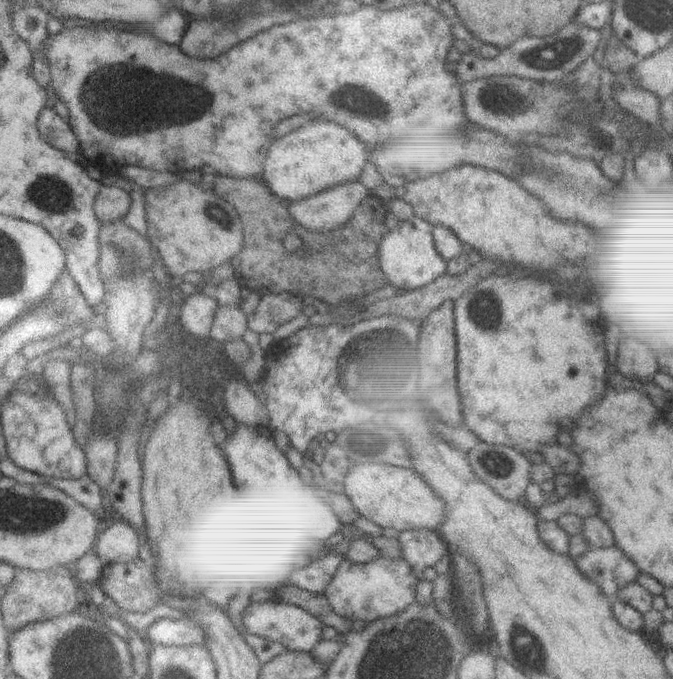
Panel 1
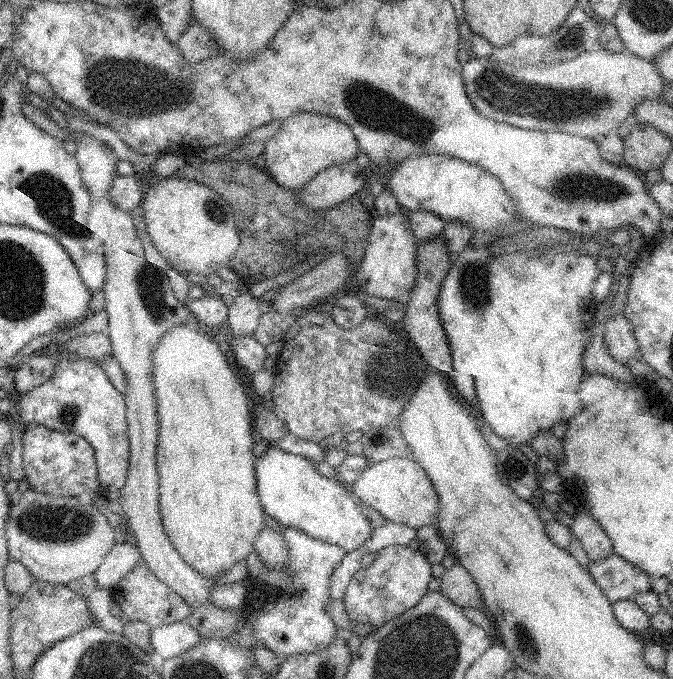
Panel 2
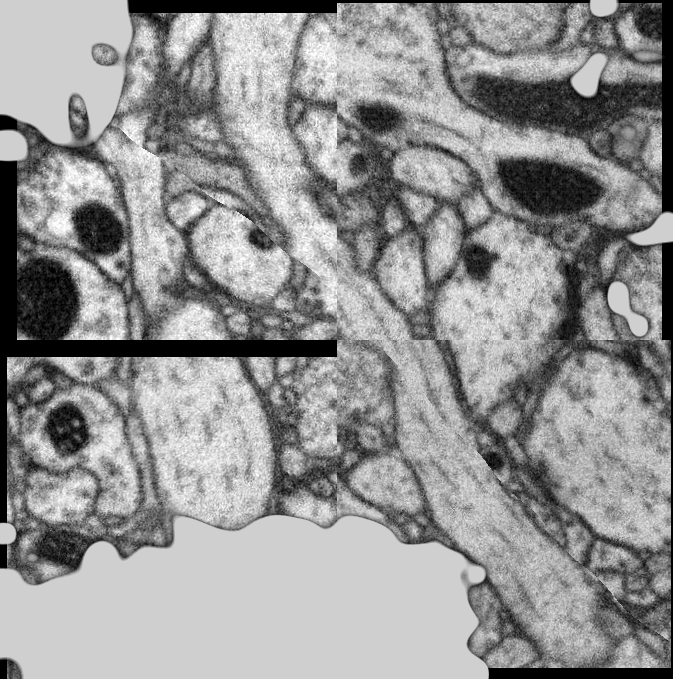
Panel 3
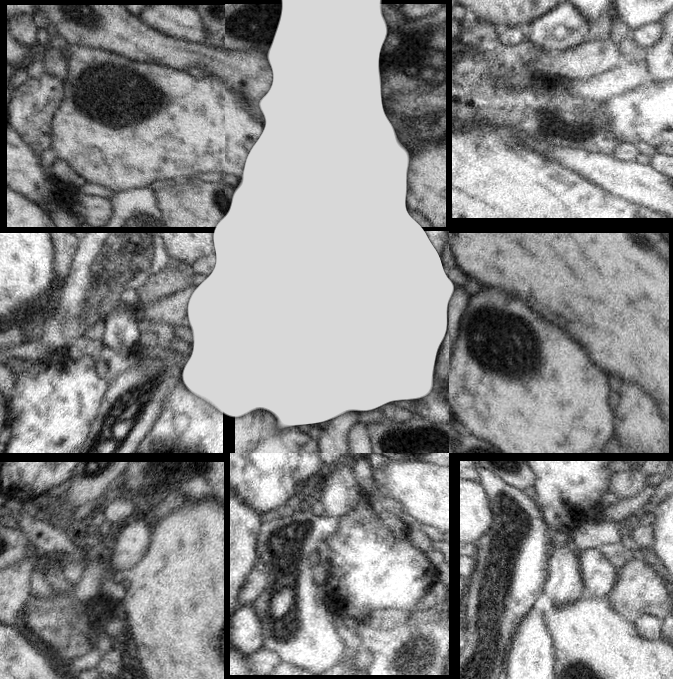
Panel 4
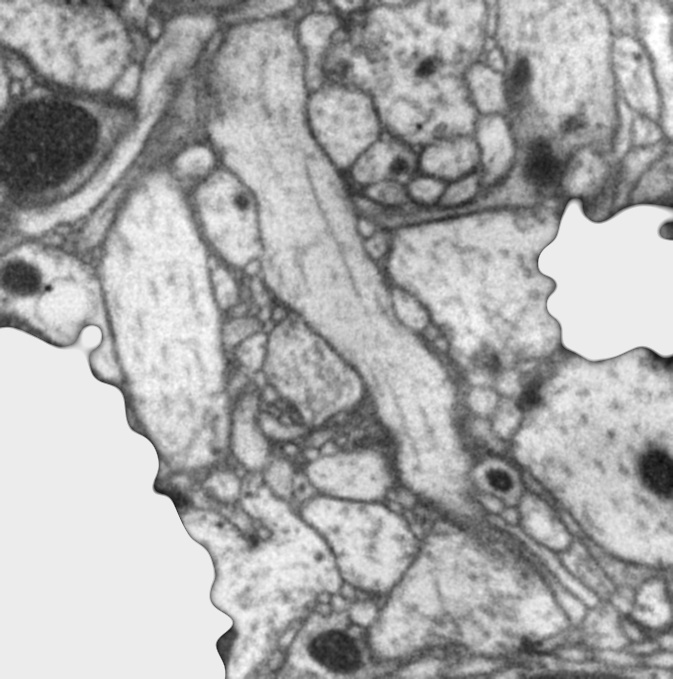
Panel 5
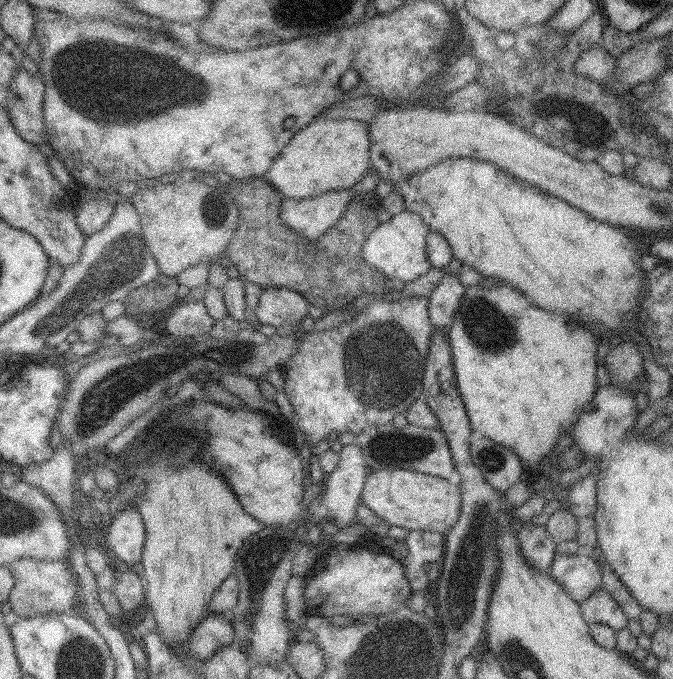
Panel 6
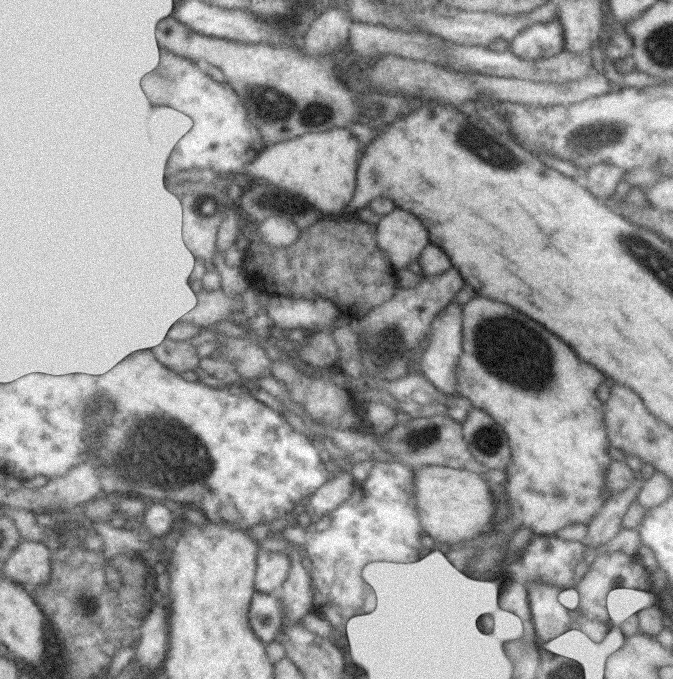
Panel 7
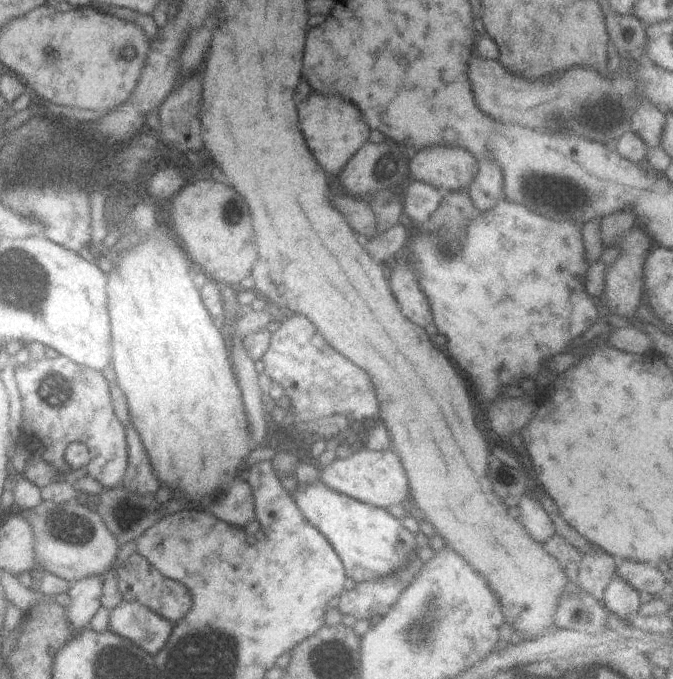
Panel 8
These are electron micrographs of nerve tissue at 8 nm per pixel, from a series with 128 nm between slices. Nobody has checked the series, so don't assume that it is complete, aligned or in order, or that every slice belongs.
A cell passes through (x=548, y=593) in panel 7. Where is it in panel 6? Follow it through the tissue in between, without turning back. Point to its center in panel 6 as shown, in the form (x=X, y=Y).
(x=535, y=547)

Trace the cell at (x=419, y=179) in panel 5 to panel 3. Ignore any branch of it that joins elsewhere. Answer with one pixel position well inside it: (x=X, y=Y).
(x=417, y=209)

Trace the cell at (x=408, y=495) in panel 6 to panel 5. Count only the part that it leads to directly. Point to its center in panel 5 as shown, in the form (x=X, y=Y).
(x=357, y=474)

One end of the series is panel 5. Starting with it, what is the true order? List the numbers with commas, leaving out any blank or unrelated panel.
5, 8, 3, 2, 1, 6, 4, 7

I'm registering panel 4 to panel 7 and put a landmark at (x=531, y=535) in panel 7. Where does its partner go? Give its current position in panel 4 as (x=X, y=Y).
(x=554, y=543)

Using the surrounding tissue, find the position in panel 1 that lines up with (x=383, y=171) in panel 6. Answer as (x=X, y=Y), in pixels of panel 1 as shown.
(x=378, y=176)

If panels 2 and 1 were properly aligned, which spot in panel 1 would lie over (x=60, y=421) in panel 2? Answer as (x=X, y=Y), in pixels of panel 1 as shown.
(x=47, y=409)

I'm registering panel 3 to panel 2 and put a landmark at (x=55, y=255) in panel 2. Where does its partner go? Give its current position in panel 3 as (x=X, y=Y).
(x=79, y=269)

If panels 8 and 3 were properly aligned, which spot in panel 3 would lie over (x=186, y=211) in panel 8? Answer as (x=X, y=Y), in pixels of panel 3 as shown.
(x=216, y=232)

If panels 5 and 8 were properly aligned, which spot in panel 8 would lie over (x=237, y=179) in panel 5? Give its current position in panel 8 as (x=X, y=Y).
(x=230, y=187)

